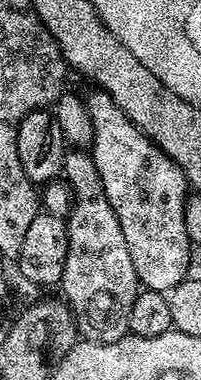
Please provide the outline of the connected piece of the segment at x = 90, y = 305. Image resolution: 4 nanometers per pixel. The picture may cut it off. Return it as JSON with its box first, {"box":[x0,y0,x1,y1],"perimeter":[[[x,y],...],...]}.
{"box":[58,149,142,343],"perimeter":[[[72,149],[65,154],[62,179],[72,193],[72,211],[66,217],[68,252],[64,272],[58,284],[59,290],[64,290],[62,298],[71,307],[79,334],[85,340],[93,343],[118,341],[129,334],[130,308],[134,306],[134,297],[142,290],[140,279],[134,273],[134,261],[130,261],[130,249],[126,247],[122,225],[106,197],[102,177],[98,175],[98,169],[87,150]]]}

